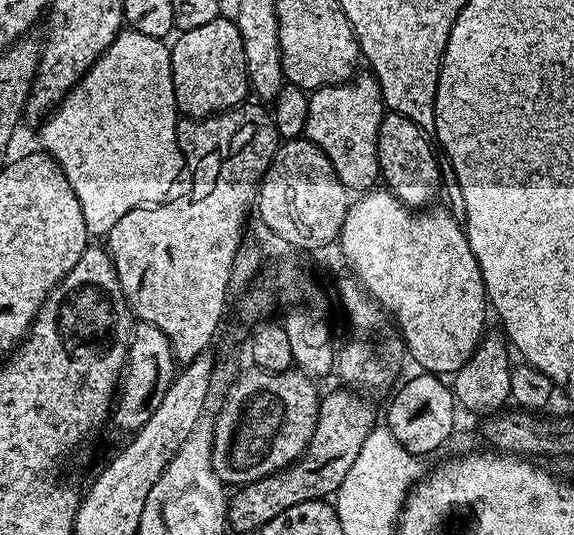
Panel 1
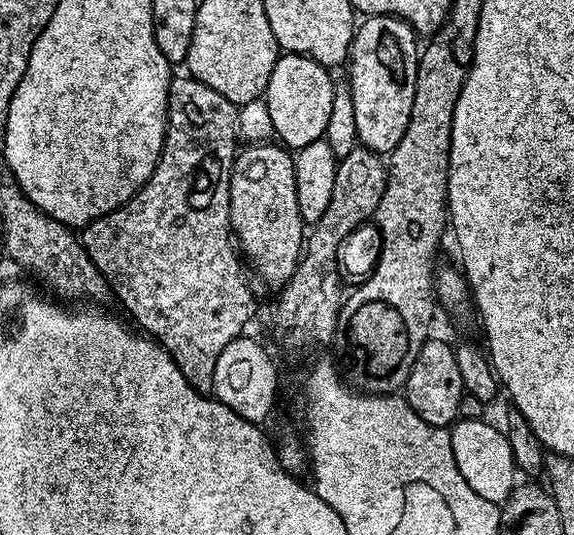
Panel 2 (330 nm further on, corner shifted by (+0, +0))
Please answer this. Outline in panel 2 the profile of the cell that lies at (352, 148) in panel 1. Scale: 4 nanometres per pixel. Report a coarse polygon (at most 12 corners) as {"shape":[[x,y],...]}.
{"shape":[[361,19],[346,83],[357,141],[392,153],[414,106],[418,33]]}

